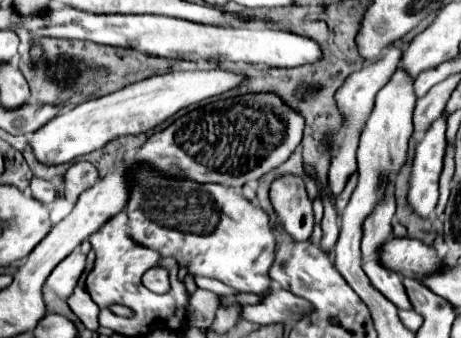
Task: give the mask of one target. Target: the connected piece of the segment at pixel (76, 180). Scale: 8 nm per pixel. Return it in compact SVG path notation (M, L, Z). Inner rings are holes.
M89 162L71 164L69 170L65 172L65 198L75 204L79 194L91 188L97 180L99 180L99 174L93 164Z

